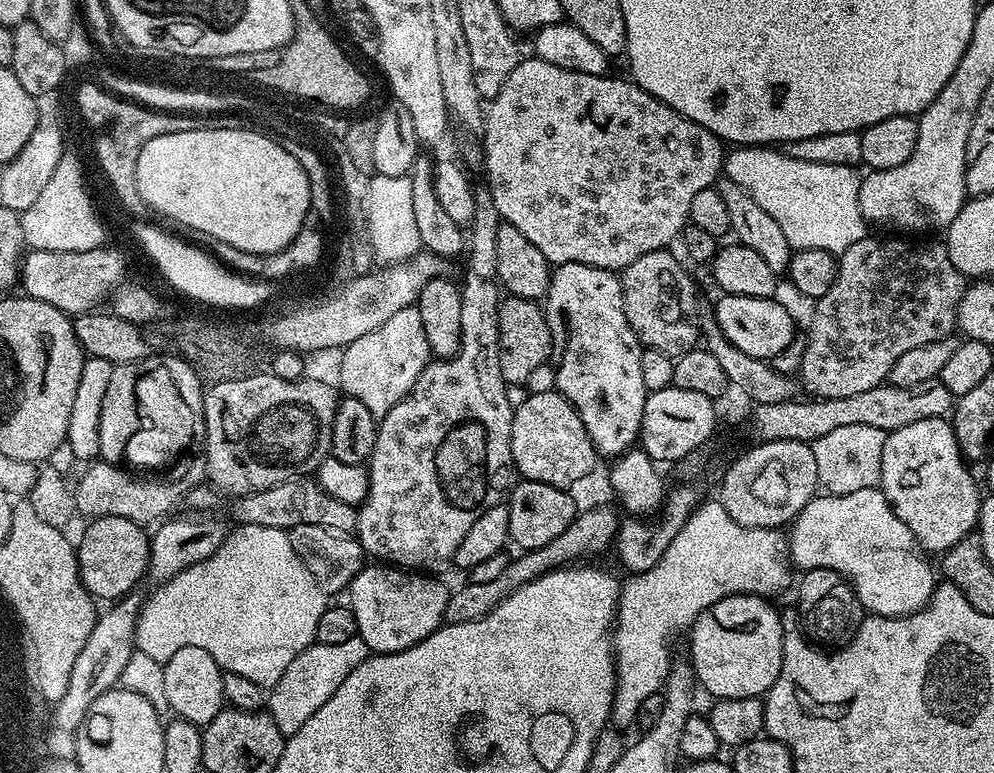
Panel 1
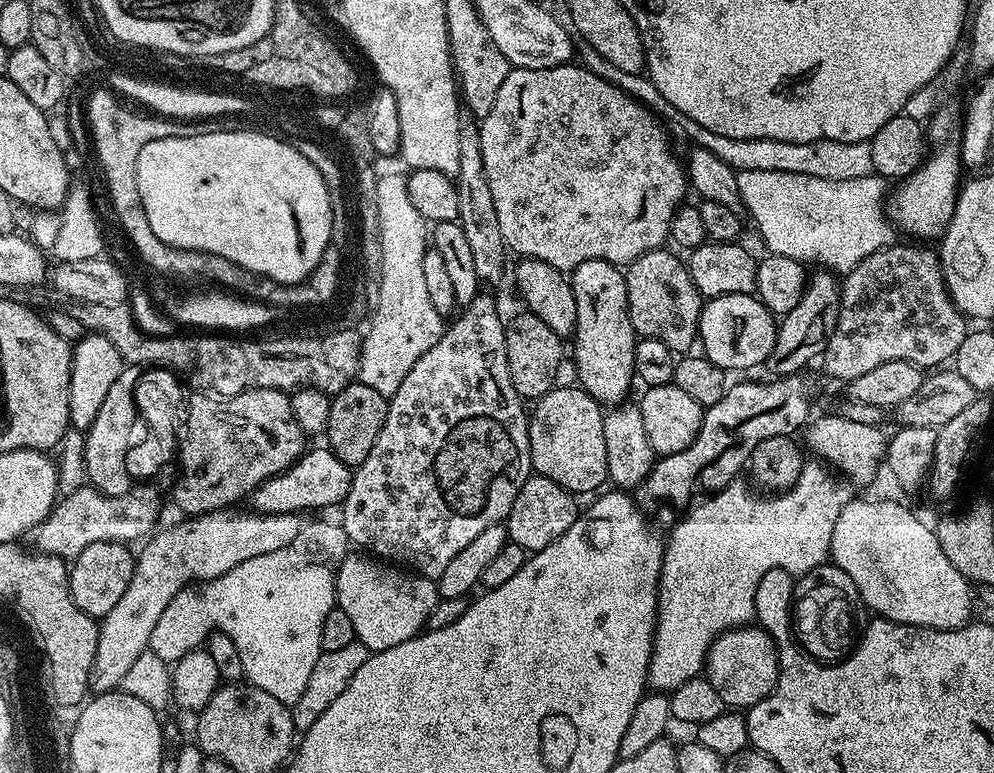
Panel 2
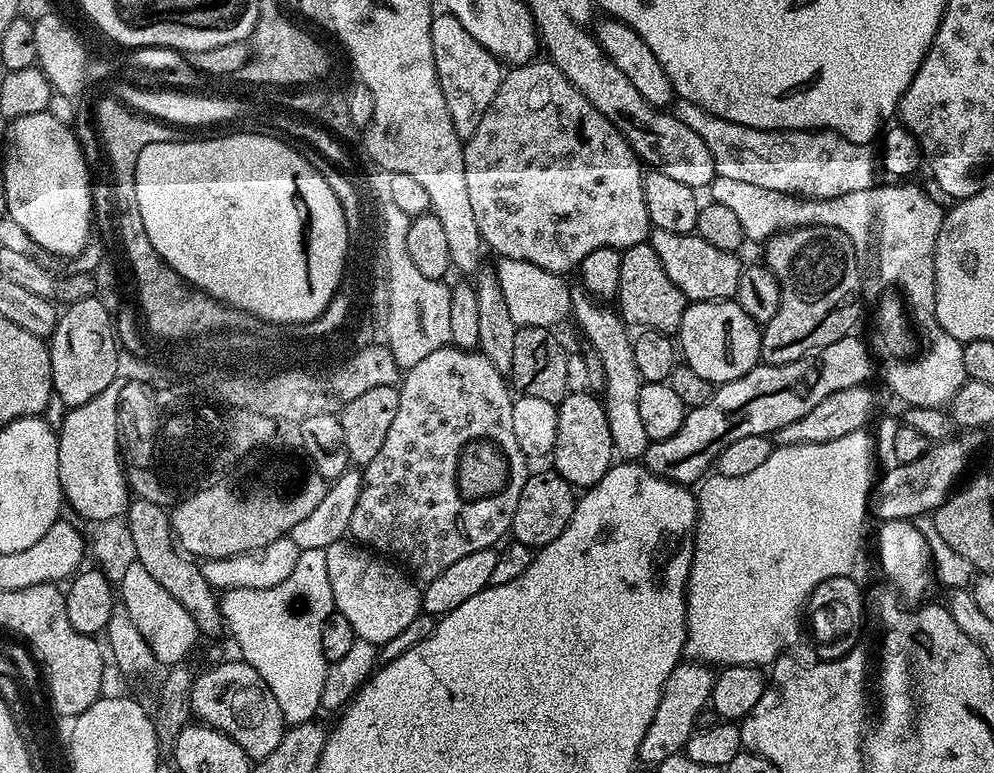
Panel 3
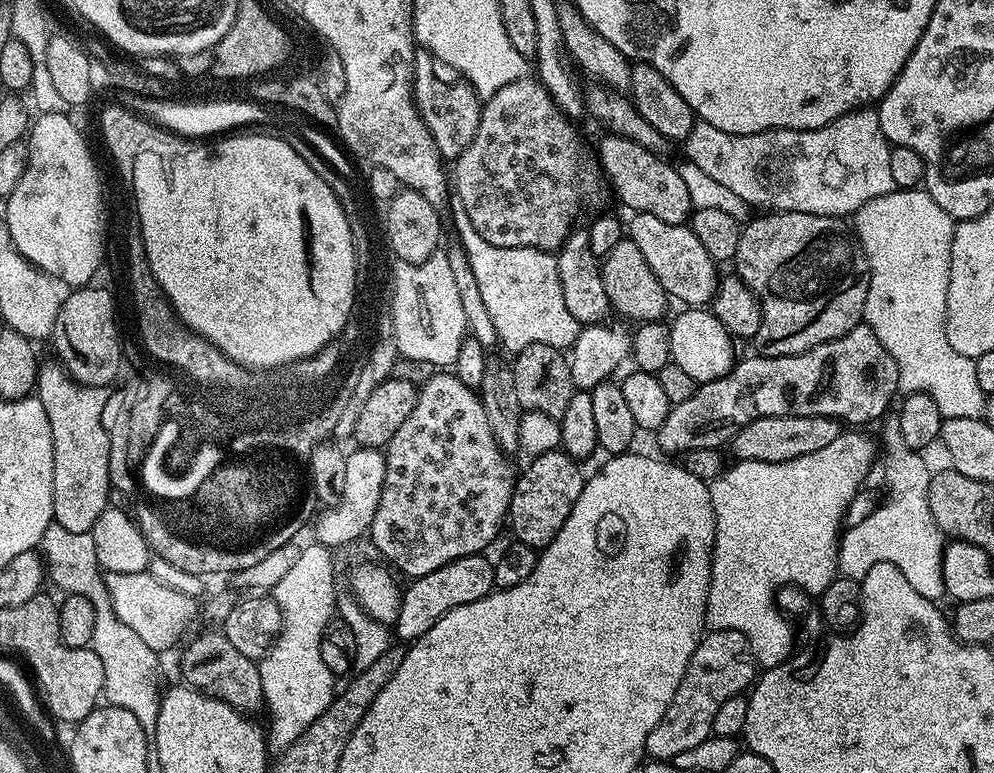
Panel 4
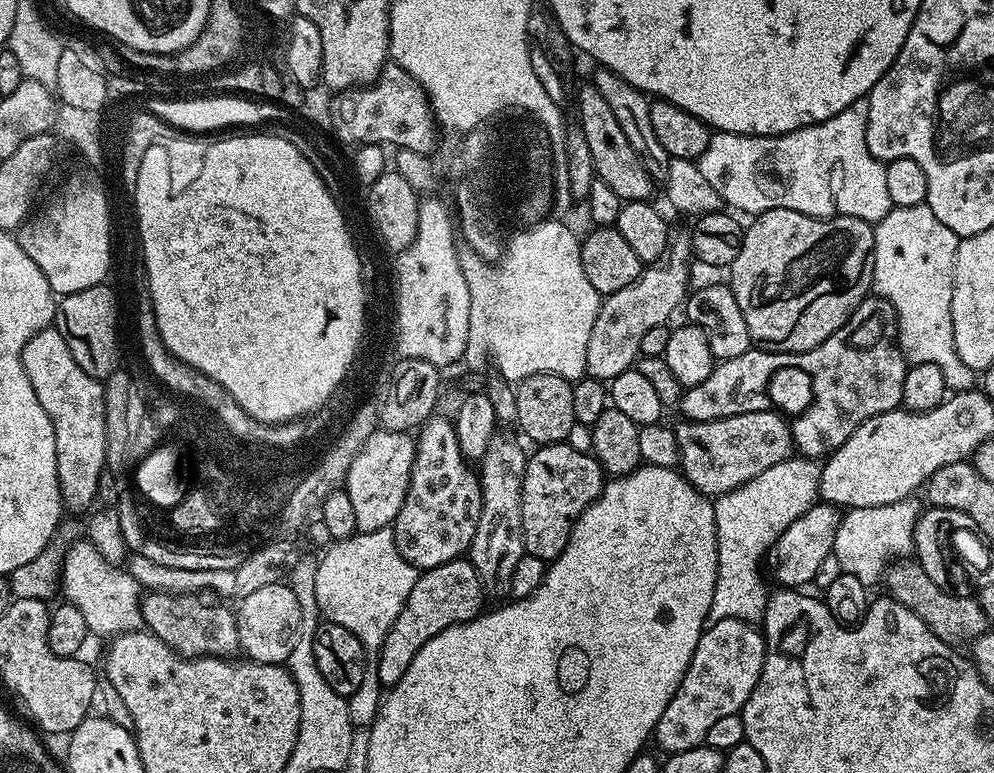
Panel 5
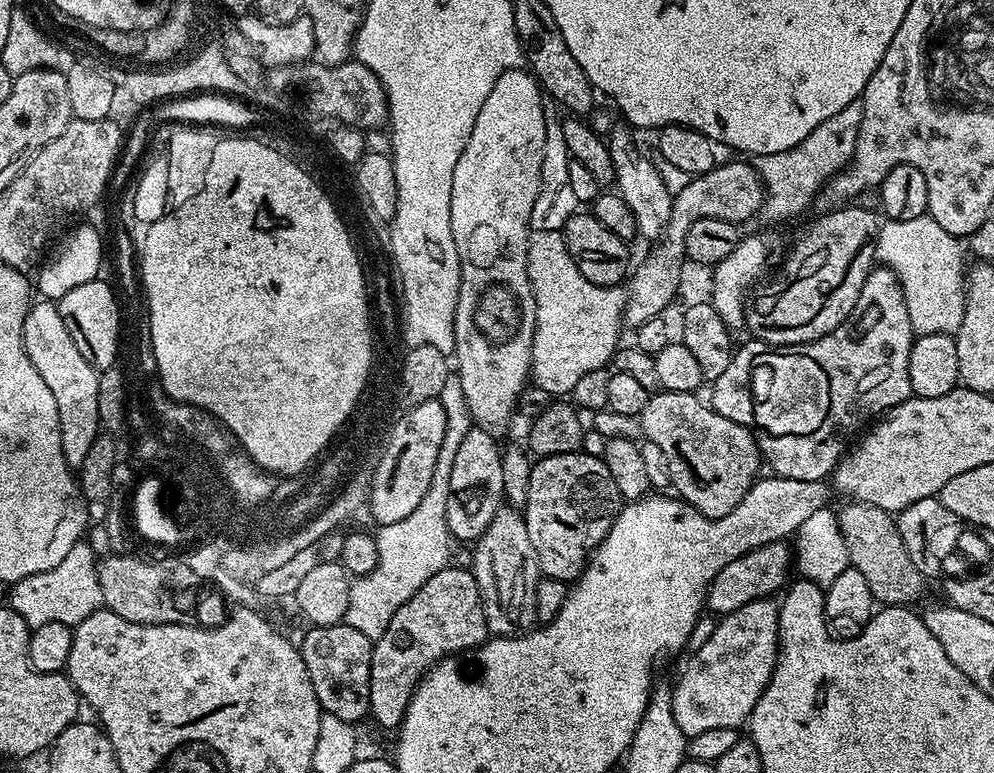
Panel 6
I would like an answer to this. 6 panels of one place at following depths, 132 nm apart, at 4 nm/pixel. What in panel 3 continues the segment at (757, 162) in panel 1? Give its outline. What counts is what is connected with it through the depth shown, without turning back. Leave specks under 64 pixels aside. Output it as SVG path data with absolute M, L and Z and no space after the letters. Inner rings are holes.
M717 175L710 185L711 203L718 206L727 206L738 217L738 223L742 225L745 237L749 241L760 240L767 242L777 232L787 232L790 228L801 228L811 224L822 226L834 226L834 230L842 230L850 238L850 242L856 251L856 260L861 269L876 284L893 284L902 293L910 316L913 321L924 331L928 339L928 349L919 353L917 358L900 358L884 372L884 380L888 388L903 403L912 407L941 408L951 405L952 399L958 394L958 390L968 379L966 374L966 362L962 362L964 345L960 341L950 338L940 329L936 322L936 271L934 270L934 246L938 242L938 230L944 221L945 209L932 196L927 196L916 182L878 182L872 188L866 190L853 190L851 194L842 194L838 198L829 200L806 200L802 196L787 196L785 192L778 190L764 190L762 186L753 186L751 182L742 182L735 178L722 178Z

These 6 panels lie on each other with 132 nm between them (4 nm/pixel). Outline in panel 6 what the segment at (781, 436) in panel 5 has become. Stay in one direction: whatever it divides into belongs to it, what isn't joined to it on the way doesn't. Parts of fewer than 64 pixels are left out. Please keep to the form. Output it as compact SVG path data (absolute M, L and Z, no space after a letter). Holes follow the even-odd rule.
M657 390L649 395L646 410L640 412L639 420L644 431L643 439L652 443L664 459L668 480L676 487L675 495L706 518L717 520L726 518L726 514L730 514L730 510L734 510L734 506L738 506L742 498L746 498L746 494L761 475L762 457L758 436L753 429L738 422L730 422L730 418L722 418L722 414L713 412L711 407L705 401L703 404L698 397L696 392Z

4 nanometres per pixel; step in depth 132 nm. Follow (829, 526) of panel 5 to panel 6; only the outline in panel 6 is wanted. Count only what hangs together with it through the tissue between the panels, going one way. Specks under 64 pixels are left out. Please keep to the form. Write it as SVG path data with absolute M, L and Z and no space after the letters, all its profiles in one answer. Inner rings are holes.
M775 540L766 546L758 546L742 554L742 558L734 558L730 566L722 566L722 570L718 570L714 582L708 587L707 611L716 612L717 617L727 616L728 613L746 606L746 602L751 600L775 597L777 595L775 592L779 593L789 583L788 567L791 569L793 564L793 549L782 540Z

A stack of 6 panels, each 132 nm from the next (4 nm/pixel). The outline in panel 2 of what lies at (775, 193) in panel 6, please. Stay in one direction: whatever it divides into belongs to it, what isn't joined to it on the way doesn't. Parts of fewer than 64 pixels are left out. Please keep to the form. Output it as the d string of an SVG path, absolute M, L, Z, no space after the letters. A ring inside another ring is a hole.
M581 43L578 48L578 60L583 67L589 68L598 78L610 82L614 87L621 88L625 94L634 97L639 104L643 104L653 116L661 121L669 120L677 124L690 139L699 147L710 150L722 162L729 164L737 170L782 170L790 174L810 174L814 178L830 178L831 180L849 180L873 175L872 159L870 158L870 143L859 140L858 142L838 142L837 140L815 140L814 142L782 142L781 140L767 140L766 138L726 138L722 134L714 134L714 130L700 128L694 118L686 118L682 110L674 110L662 94L649 80L647 75L637 74L630 70L622 70L606 62L594 46Z

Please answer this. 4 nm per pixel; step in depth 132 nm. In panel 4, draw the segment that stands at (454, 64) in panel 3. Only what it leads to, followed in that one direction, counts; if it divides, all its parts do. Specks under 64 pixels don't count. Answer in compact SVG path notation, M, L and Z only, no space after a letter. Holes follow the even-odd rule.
M417 51L412 66L412 99L420 113L420 120L426 130L430 130L441 157L445 161L454 162L462 154L462 150L466 150L466 146L474 142L474 134L478 134L482 100L467 80L453 78L451 75L439 76L436 68L438 69L438 61L431 52Z

